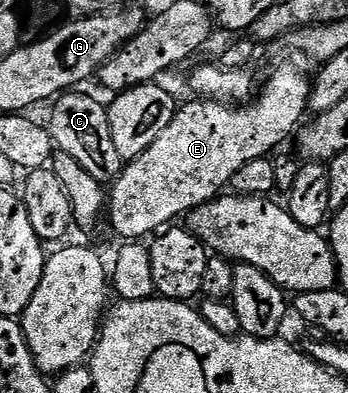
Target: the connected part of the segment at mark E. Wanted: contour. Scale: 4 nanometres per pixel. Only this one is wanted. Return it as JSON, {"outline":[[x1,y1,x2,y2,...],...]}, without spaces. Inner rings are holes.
{"outline":[[278,70,267,80,266,87,257,91,256,97,249,104,194,100,198,102,190,102,187,106,179,105,168,128,164,128,164,132,160,132,160,136,152,140,152,144,143,154,129,159,122,175,113,179,114,191,111,189,108,194,111,228,122,240,146,240,177,223,181,214,189,215,197,206,203,206,204,203,219,197,233,183,236,172,240,172,244,164,252,164,252,160,273,155,279,149,277,146,303,125,308,114,311,85,309,77,301,78,298,74,290,75]]}

